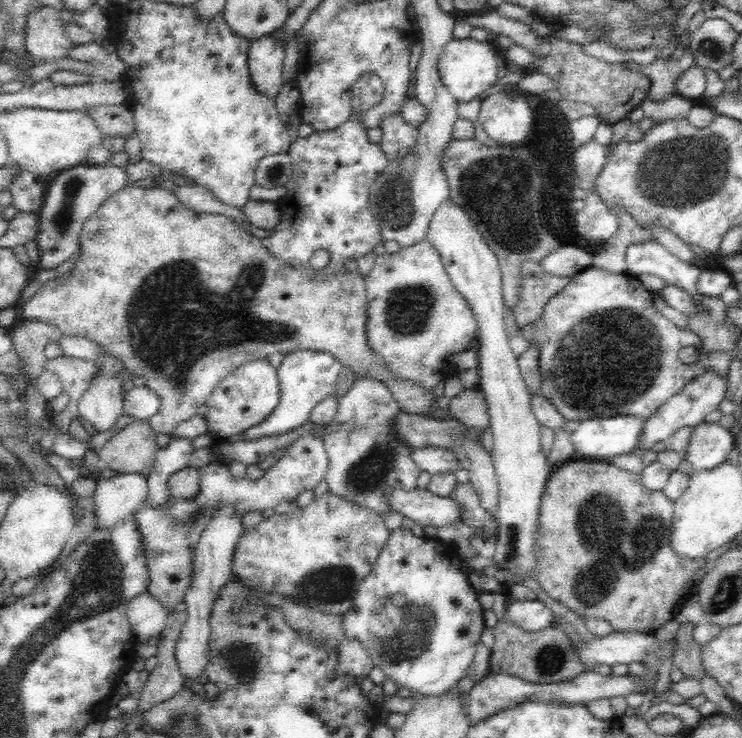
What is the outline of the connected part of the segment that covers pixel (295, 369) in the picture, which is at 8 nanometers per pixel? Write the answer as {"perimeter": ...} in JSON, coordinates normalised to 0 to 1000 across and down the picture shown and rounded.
{"perimeter":[[[402,474],[385,480],[379,493],[372,499],[375,516],[377,516],[376,550],[356,569],[356,573],[336,580],[322,591],[329,595],[344,595],[365,588],[373,589],[412,575],[418,570],[420,553],[450,533],[461,497],[462,493],[456,491],[456,486],[439,477]]]}

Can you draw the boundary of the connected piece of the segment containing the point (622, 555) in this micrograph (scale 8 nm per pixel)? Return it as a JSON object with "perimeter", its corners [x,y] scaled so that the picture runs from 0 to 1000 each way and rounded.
{"perimeter":[[[782,618],[771,619],[761,626],[748,631],[740,642],[736,661],[733,663],[729,684],[726,686],[726,703],[724,705],[724,734],[722,762],[716,772],[716,783],[739,804],[741,810],[760,818],[763,824],[772,827],[787,837],[806,837],[818,840],[825,852],[833,856],[857,855],[868,859],[880,859],[892,846],[910,837],[911,827],[931,808],[926,789],[934,782],[934,775],[942,771],[951,760],[951,756],[939,759],[919,755],[902,738],[902,718],[904,717],[907,701],[907,679],[894,665],[873,664],[865,653],[864,642],[856,642],[830,633],[821,623],[803,623]]]}

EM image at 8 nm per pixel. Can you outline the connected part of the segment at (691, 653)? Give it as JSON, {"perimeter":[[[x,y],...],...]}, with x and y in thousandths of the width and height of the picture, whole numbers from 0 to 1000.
{"perimeter":[[[920,843],[915,846],[915,852],[910,866],[914,867],[914,881],[907,886],[907,905],[915,905],[922,917],[943,921],[951,915],[945,893],[945,875],[935,870],[935,844]]]}

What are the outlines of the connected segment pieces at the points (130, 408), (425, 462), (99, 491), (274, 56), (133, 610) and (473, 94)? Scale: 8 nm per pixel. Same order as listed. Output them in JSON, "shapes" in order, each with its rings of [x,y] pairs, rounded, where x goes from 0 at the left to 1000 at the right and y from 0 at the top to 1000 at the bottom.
{"shapes":[[[[185,519],[166,535],[167,561],[179,568],[201,569],[216,553],[216,538],[197,522]]],[[[586,604],[557,607],[554,622],[567,638],[580,642],[612,641],[623,634],[616,627],[615,617],[605,607]]],[[[162,641],[133,650],[119,680],[129,695],[127,715],[151,715],[158,707],[191,688],[198,672],[198,648],[189,641]]],[[[367,45],[348,50],[334,68],[334,93],[340,112],[353,126],[369,131],[381,115],[384,61]]],[[[191,802],[170,821],[171,839],[182,864],[190,870],[214,862],[221,854],[225,829],[202,802]]],[[[635,51],[609,53],[598,62],[590,80],[592,103],[596,114],[617,138],[642,134],[671,108],[675,80],[658,56],[644,57]]]]}

